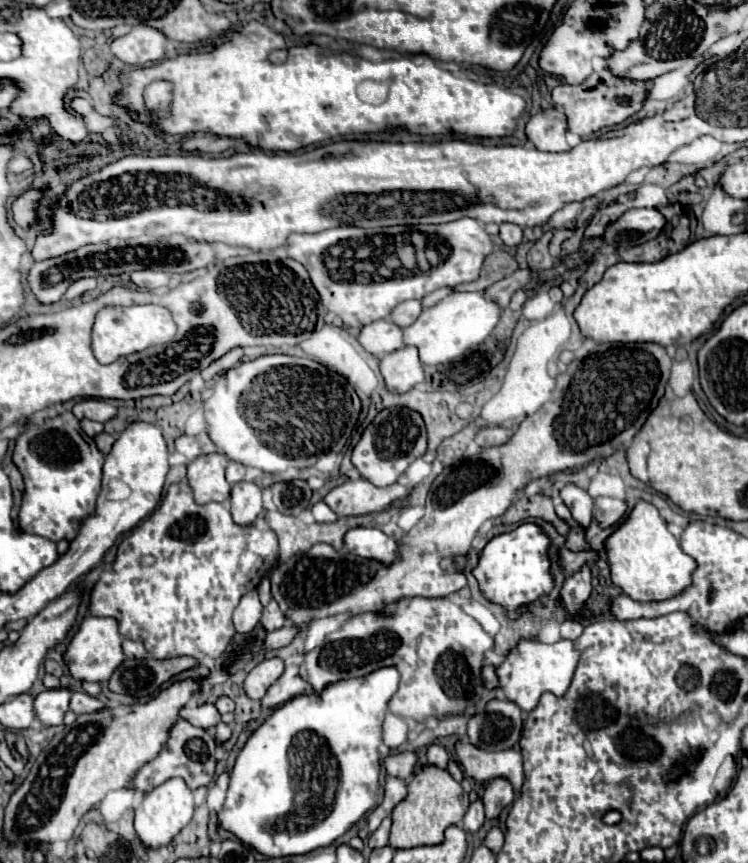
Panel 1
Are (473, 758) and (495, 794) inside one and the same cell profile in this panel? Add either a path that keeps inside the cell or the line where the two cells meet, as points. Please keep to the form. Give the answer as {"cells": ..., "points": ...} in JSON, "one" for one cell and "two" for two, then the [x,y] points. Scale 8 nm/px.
{"cells":"two","points":[[486,784],[490,783],[492,780],[495,780],[496,778],[503,778],[510,782],[510,784],[513,786],[513,791],[516,793]]}

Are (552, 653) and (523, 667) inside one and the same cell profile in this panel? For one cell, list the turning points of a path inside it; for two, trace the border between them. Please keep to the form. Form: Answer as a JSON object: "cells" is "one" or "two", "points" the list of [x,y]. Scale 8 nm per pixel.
{"cells":"one","points":[[531,659]]}

